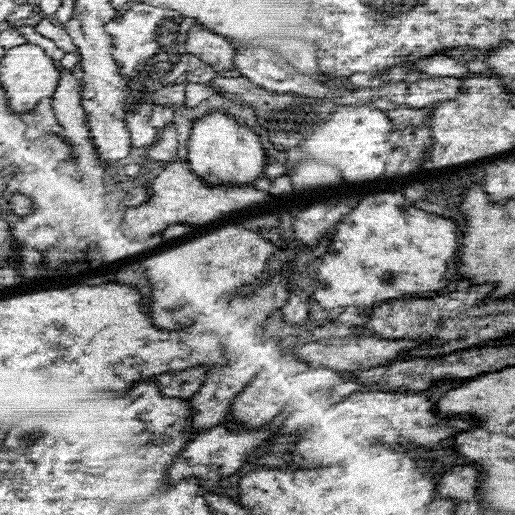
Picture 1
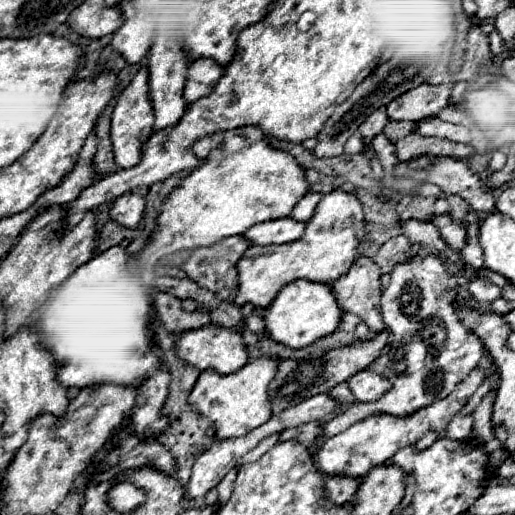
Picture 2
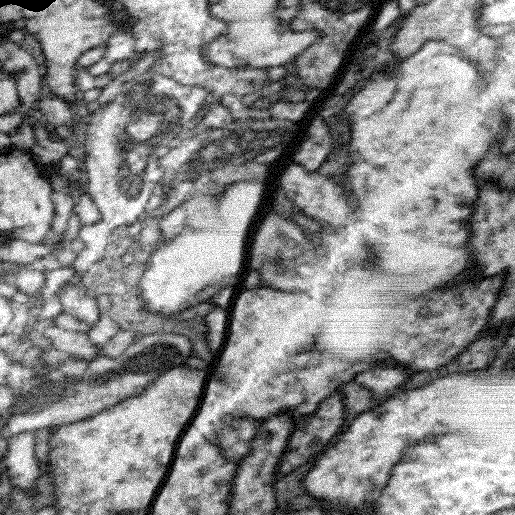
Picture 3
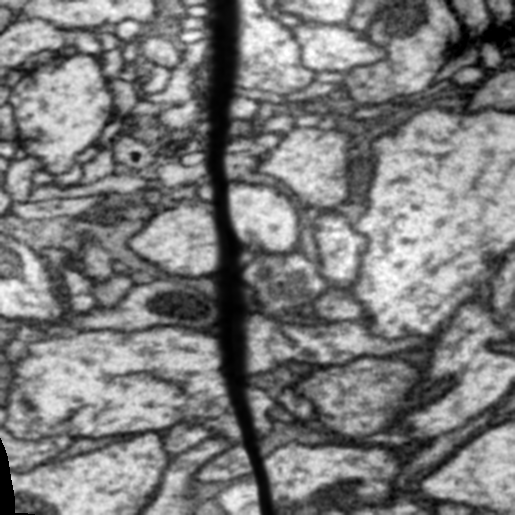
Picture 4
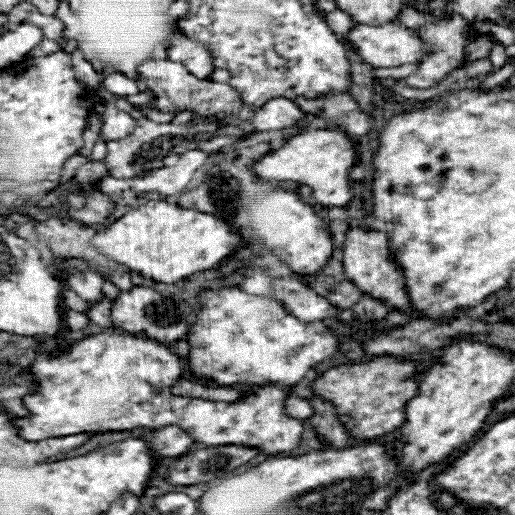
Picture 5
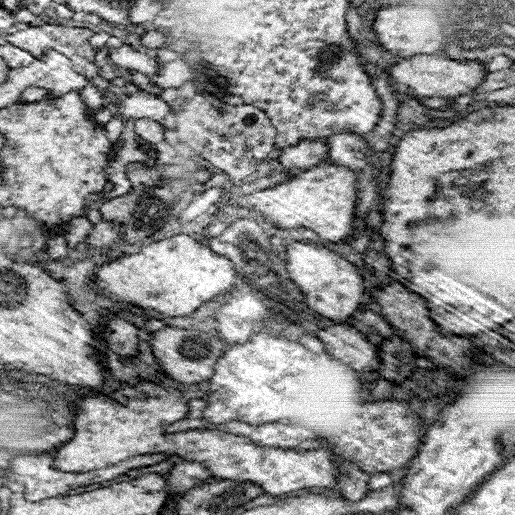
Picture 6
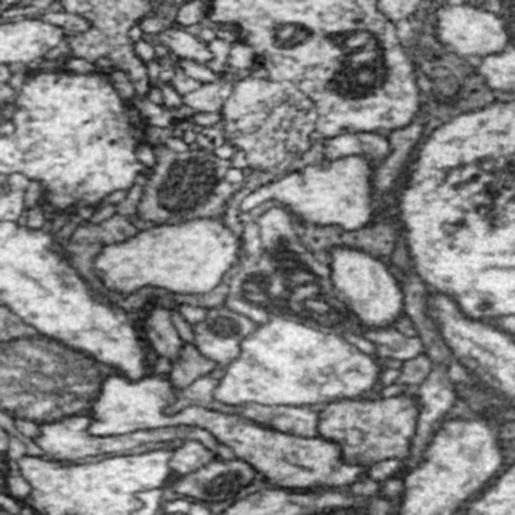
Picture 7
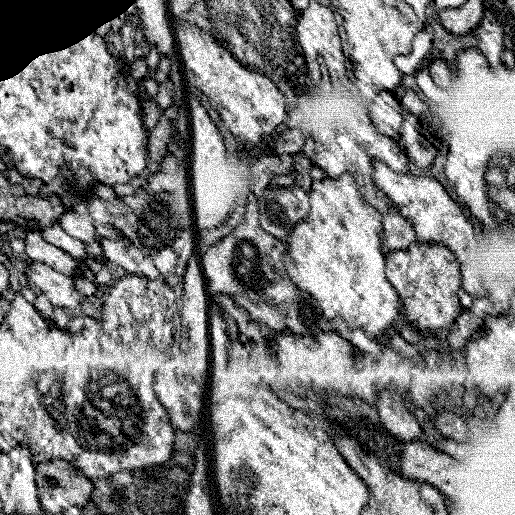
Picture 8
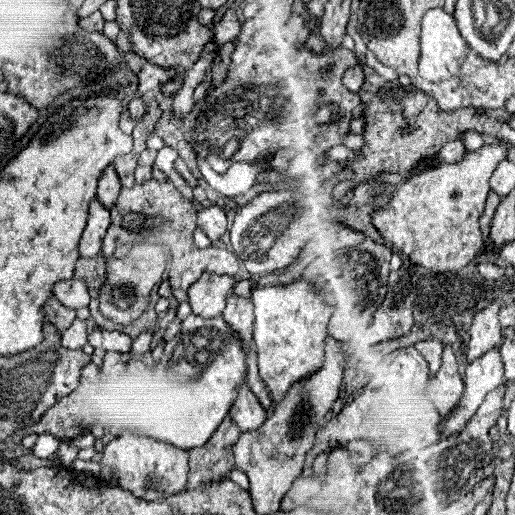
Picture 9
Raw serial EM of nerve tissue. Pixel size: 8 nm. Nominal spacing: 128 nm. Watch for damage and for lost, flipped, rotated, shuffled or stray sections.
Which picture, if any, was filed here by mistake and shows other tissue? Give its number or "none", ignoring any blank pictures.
9

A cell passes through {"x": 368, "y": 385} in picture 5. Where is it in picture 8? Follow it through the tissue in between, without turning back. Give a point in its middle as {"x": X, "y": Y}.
{"x": 428, "y": 277}

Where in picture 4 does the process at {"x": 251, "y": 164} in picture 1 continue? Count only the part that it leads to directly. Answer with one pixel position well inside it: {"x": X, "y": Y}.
{"x": 255, "y": 215}

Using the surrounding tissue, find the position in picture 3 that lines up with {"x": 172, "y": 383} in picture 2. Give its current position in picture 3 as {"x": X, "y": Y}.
{"x": 359, "y": 167}

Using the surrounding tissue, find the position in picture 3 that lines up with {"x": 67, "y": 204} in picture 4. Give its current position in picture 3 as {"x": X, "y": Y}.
{"x": 52, "y": 287}

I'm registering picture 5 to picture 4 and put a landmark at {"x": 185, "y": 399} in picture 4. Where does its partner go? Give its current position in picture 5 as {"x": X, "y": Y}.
{"x": 166, "y": 401}

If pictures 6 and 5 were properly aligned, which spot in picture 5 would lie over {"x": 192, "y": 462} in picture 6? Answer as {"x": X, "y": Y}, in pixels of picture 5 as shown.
{"x": 172, "y": 428}

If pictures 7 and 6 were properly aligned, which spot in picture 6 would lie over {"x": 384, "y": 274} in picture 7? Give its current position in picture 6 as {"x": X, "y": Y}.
{"x": 361, "y": 284}

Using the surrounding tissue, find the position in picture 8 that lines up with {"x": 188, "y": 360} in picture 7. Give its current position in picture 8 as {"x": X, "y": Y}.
{"x": 288, "y": 156}

